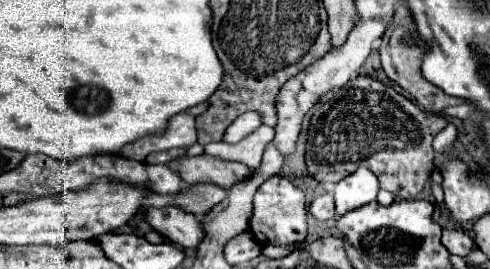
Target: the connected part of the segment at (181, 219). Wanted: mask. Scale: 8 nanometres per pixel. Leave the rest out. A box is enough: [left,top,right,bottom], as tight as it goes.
[145,206,203,248]

